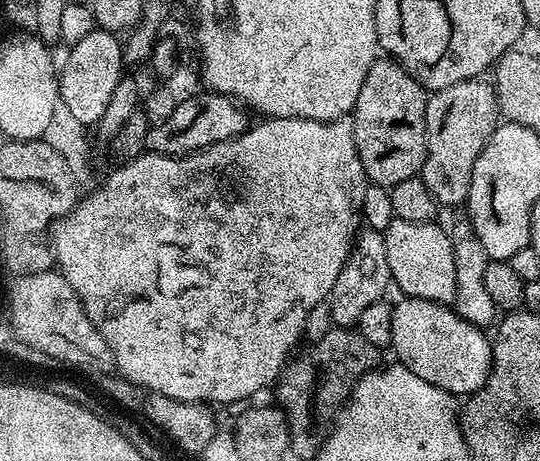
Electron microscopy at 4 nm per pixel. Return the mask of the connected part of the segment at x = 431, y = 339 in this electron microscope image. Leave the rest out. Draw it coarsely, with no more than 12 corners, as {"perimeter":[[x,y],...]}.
{"perimeter":[[393,304],[401,366],[455,397],[486,386],[493,344],[451,306]]}

